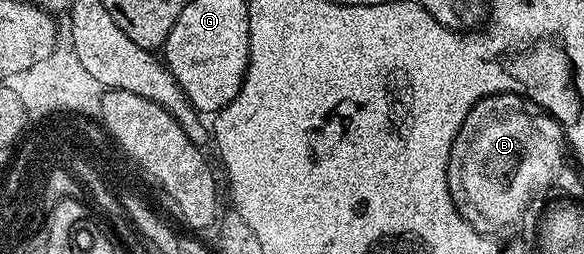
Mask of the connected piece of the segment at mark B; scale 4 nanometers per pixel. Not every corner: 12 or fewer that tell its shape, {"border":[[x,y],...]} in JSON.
{"border":[[489,95],[452,141],[448,193],[501,233],[562,175],[558,127]]}

